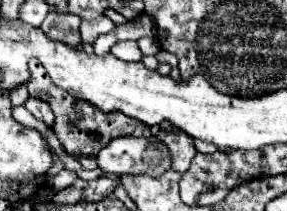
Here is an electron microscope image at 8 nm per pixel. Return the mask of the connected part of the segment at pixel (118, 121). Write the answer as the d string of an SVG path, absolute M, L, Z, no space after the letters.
M30 60L30 84L28 84L28 92L34 98L40 98L44 102L50 104L56 120L54 120L54 134L60 140L62 148L66 154L70 154L74 160L80 160L84 156L92 156L98 154L110 140L124 136L124 134L136 134L136 136L150 136L150 128L144 126L140 120L124 116L122 112L100 112L100 108L96 108L90 102L84 100L74 100L68 92L56 88L52 84L52 80L48 78L46 70L42 68L42 64L38 64L36 60Z

